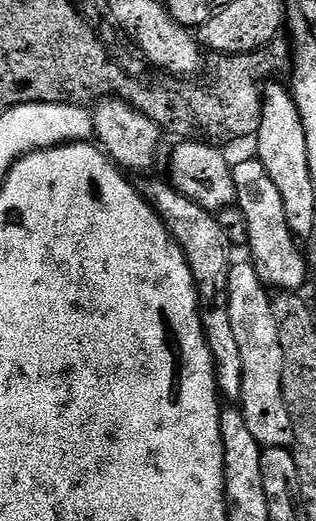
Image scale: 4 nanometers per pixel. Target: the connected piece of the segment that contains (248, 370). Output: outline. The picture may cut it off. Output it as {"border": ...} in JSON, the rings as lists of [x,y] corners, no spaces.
{"border":[[[234,261],[229,267],[229,311],[231,312],[231,328],[235,332],[235,341],[239,344],[239,353],[243,356],[243,388],[239,399],[239,409],[246,420],[247,428],[258,444],[268,446],[290,447],[292,444],[291,419],[284,407],[283,400],[283,349],[280,348],[279,335],[276,331],[275,319],[272,316],[270,293],[261,282],[252,261]]]}

